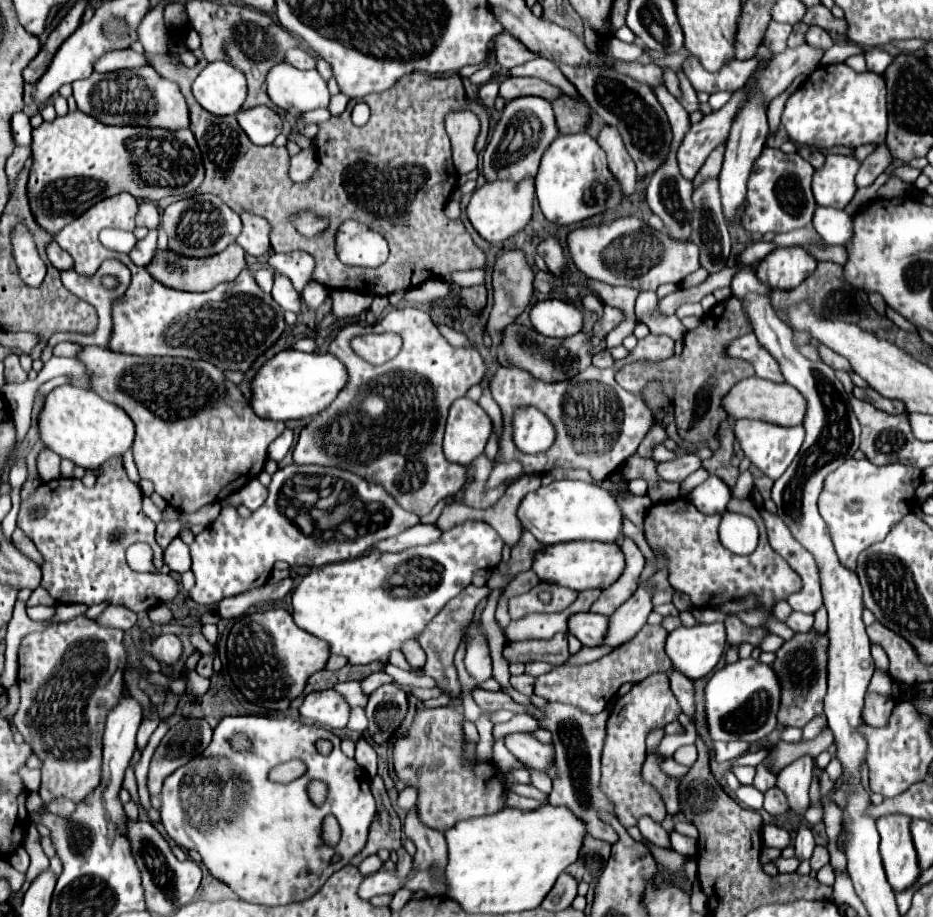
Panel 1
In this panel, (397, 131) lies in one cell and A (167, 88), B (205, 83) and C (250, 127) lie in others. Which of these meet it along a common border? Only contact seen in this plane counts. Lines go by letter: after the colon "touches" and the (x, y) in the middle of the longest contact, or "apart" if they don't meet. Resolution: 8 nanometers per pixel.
A: touches (179, 89)
B: touches (198, 101)
C: touches (247, 136)

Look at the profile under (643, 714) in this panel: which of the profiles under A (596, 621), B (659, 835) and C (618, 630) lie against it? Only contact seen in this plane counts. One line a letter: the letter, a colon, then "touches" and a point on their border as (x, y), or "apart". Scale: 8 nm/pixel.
A: apart
B: touches (649, 817)
C: apart

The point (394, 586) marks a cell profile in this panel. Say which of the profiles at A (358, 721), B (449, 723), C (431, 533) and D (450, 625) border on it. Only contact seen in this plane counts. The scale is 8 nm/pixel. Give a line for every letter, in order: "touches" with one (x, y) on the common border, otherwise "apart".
A: apart
B: apart
C: touches (410, 547)
D: touches (440, 610)

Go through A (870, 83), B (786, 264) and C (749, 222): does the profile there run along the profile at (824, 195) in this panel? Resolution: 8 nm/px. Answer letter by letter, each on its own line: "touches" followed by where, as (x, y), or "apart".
A: touches (812, 148)
B: apart
C: touches (812, 175)

